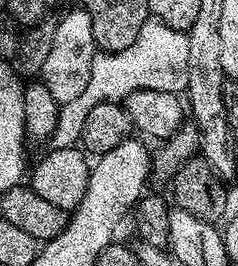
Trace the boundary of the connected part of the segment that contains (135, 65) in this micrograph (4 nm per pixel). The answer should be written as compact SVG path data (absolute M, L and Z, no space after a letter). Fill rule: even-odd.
M149 19L139 35L124 50L98 51L92 58L91 75L86 89L74 101L59 106L59 118L49 144L52 148L74 147L81 139L83 125L91 108L105 101L120 103L135 90L167 90L168 93L184 93L189 80L189 36L163 22Z

